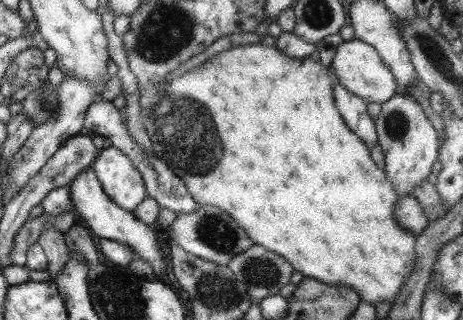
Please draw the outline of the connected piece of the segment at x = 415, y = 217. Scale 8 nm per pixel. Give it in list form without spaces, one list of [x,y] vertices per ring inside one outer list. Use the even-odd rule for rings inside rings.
[[[411,195],[398,197],[392,208],[392,217],[395,223],[414,237],[420,235],[428,224],[419,201]]]

